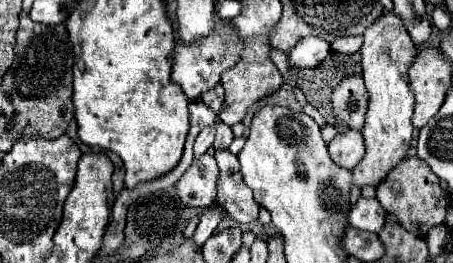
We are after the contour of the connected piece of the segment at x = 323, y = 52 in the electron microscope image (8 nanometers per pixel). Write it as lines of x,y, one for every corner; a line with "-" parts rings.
303,37
293,51
289,53
289,61
293,67
305,69
305,67
317,67
331,51
329,41
321,37

